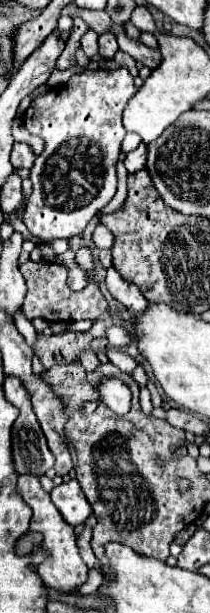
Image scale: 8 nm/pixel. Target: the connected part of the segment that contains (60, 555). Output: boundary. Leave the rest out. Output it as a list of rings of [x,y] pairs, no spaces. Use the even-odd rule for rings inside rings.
[[[19,476],[17,482],[17,492],[23,496],[23,500],[31,506],[33,510],[33,518],[31,518],[31,532],[41,532],[43,534],[43,544],[45,550],[49,552],[49,558],[37,566],[37,572],[41,576],[41,580],[45,582],[45,586],[57,590],[59,594],[71,594],[75,592],[81,584],[87,582],[87,564],[83,562],[79,548],[77,548],[77,534],[73,530],[73,526],[65,524],[65,520],[61,520],[59,512],[55,510],[49,494],[41,488],[39,480],[35,476]]]

